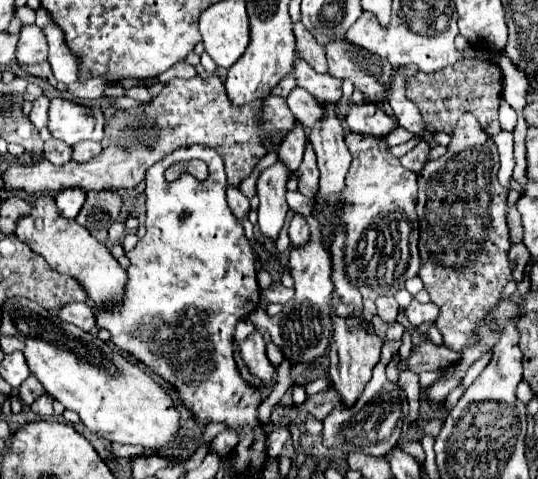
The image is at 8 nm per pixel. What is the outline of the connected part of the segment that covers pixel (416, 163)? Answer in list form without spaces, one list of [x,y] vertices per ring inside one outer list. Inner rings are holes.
[[[422,140],[412,152],[408,152],[406,156],[402,156],[400,162],[402,162],[402,166],[406,166],[408,170],[412,170],[412,172],[418,174],[424,168],[424,164],[428,162],[426,160],[426,152],[430,152],[430,144],[426,140]]]

